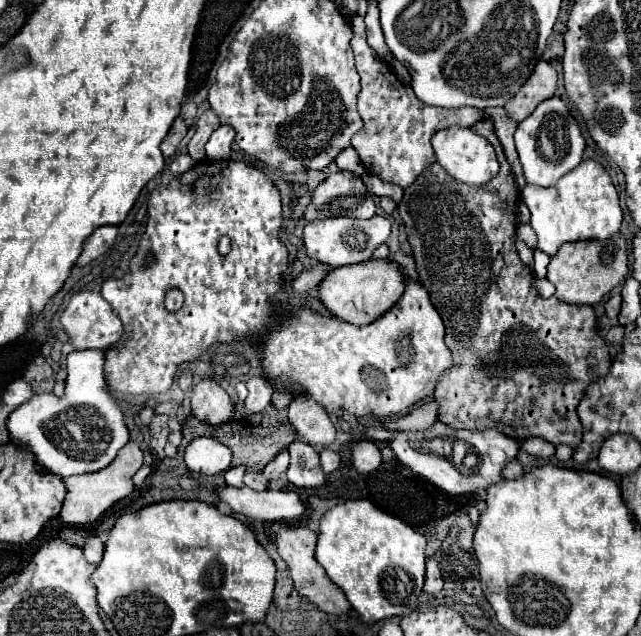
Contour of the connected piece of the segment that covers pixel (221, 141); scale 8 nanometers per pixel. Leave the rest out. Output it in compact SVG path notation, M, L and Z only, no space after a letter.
M220 125L212 137L208 139L206 143L206 157L210 161L222 161L222 159L228 159L230 155L230 145L234 141L234 135L236 131L230 127L230 125Z

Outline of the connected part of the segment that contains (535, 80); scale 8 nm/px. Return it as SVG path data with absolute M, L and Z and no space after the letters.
M540 59L526 85L522 85L522 89L504 105L506 113L514 121L524 121L526 115L530 115L536 109L536 105L554 95L556 79L558 79L556 69L548 61Z

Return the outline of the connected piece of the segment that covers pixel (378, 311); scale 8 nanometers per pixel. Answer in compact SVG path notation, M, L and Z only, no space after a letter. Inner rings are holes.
M366 261L362 265L336 267L320 283L318 299L330 311L330 315L340 317L352 325L366 325L376 321L386 309L390 309L404 291L404 275L394 261Z

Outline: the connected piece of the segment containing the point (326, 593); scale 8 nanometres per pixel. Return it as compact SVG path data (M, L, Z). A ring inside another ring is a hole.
M298 525L298 527L282 527L278 531L278 553L280 557L286 561L286 565L290 567L296 591L304 597L308 597L312 603L316 603L324 613L330 615L342 615L350 611L350 603L346 601L344 593L326 577L326 571L318 565L318 561L314 559L314 549L316 549L316 533L306 527L306 525Z

